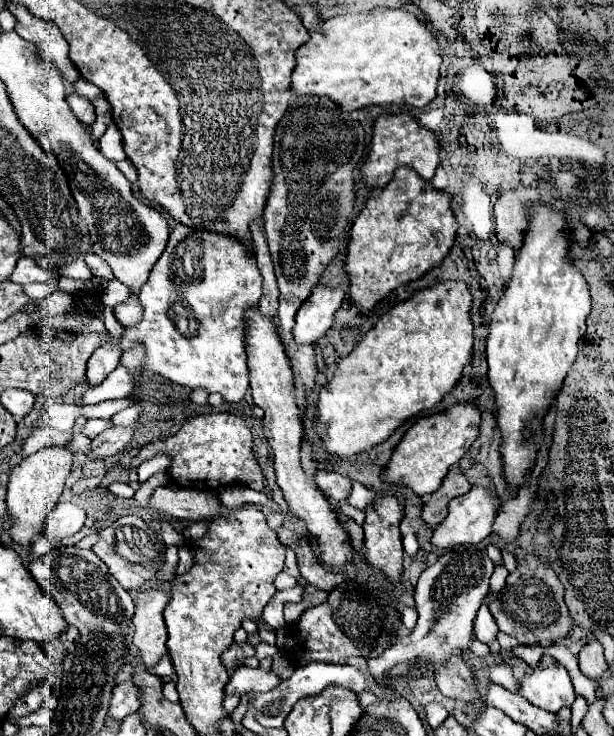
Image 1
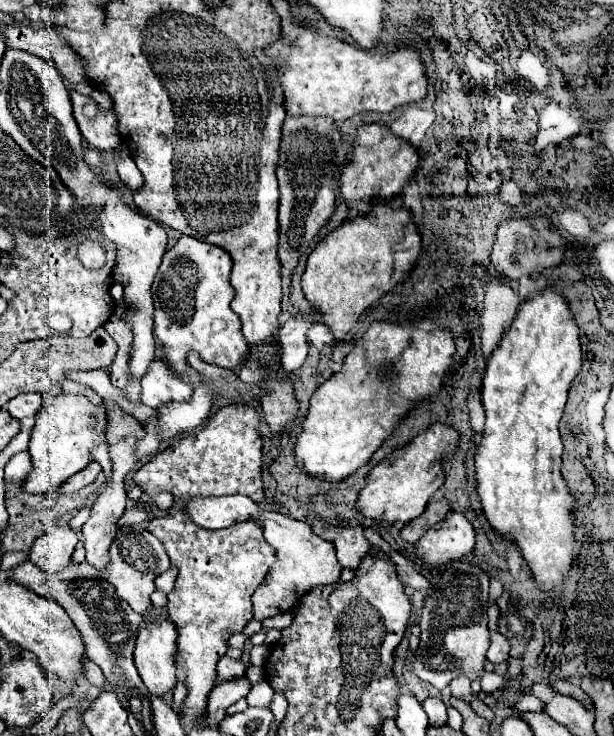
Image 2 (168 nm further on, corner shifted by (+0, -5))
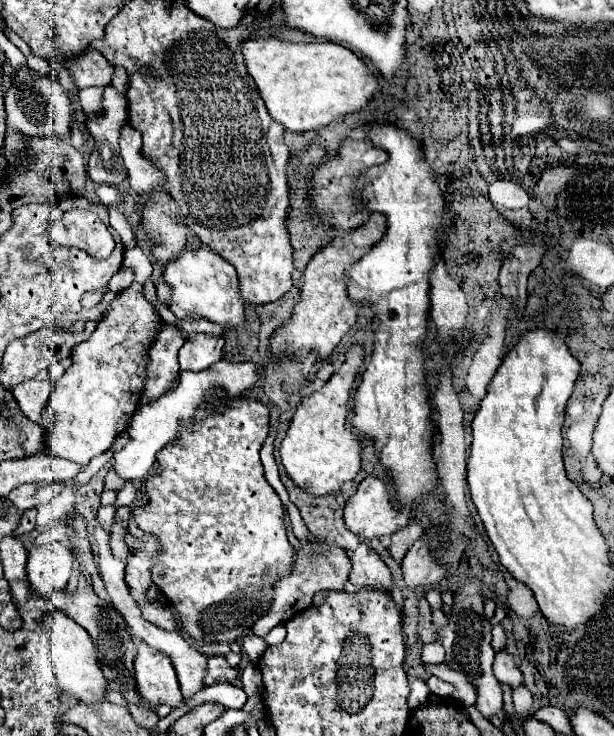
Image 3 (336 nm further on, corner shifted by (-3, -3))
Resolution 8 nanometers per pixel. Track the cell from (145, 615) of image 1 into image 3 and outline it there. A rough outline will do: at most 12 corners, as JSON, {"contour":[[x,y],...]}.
{"contour":[[145,642],[137,694],[151,708],[185,704],[171,660]]}

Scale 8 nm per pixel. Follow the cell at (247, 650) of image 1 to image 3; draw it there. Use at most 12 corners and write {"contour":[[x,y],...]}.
{"contour":[[209,656],[205,686],[233,682],[239,670]]}

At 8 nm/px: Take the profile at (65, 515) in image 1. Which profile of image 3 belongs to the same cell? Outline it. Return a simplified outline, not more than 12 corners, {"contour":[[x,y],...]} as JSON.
{"contour":[[53,542],[27,554],[33,598],[65,590],[73,554]]}

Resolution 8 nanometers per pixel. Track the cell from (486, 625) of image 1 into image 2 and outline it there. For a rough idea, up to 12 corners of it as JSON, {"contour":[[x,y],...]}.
{"contour":[[490,632],[486,658],[492,664],[508,660],[506,636]]}

